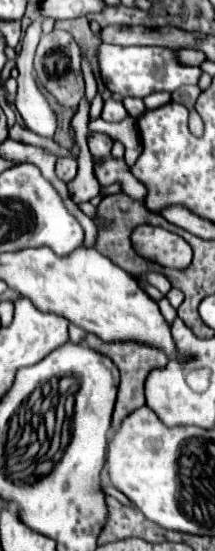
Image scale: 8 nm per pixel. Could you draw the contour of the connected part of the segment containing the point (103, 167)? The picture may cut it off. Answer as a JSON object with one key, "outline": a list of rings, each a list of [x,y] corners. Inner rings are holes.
{"outline":[[[108,158],[102,164],[94,164],[94,176],[98,178],[102,188],[106,188],[114,182],[122,182],[124,188],[130,188],[130,184],[132,184],[130,168],[126,166],[124,160],[116,160],[116,158]]]}

